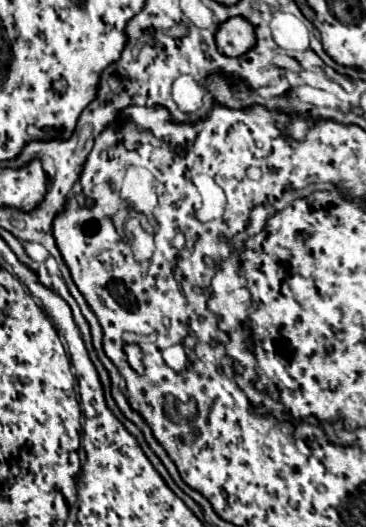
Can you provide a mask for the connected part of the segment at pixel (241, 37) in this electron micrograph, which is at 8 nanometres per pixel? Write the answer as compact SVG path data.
M236 16L216 30L216 46L224 56L244 56L256 46L256 34L250 22Z

